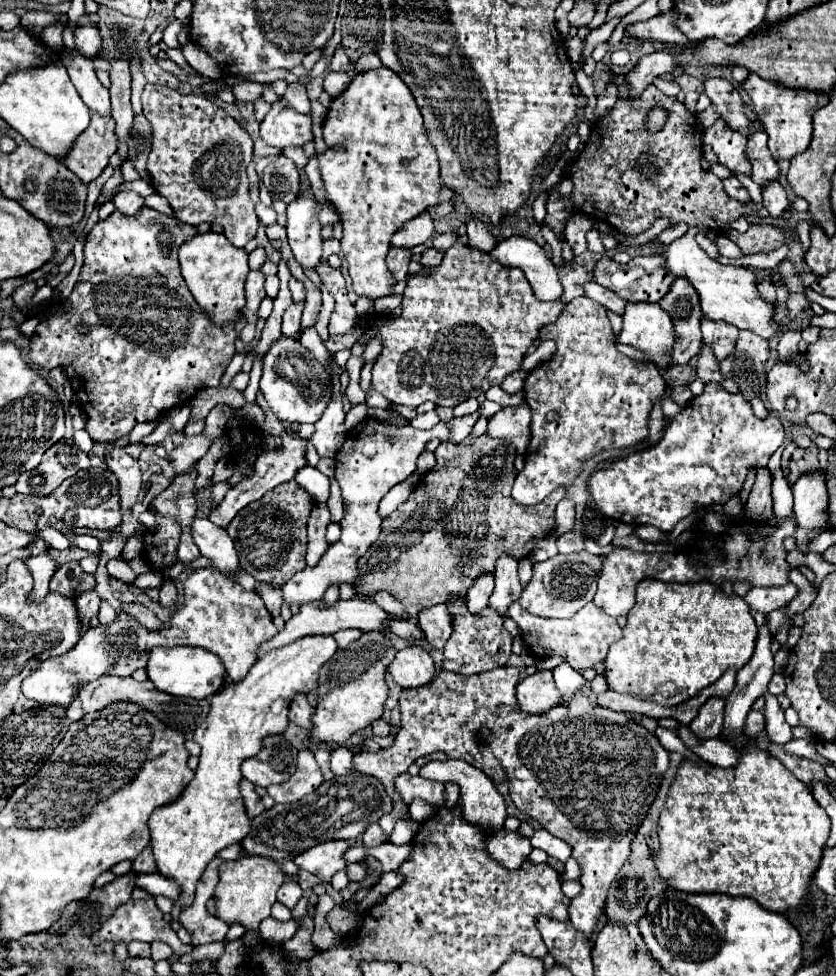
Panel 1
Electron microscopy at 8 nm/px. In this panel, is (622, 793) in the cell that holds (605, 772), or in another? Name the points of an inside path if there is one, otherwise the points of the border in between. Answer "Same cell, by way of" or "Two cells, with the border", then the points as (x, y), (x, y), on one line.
Same cell, by way of (618, 773)

